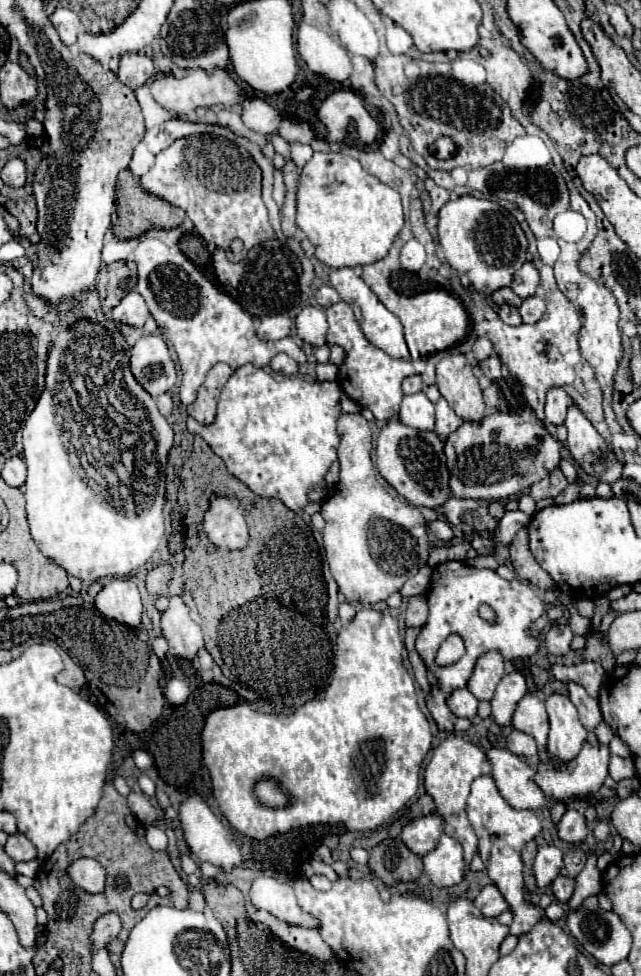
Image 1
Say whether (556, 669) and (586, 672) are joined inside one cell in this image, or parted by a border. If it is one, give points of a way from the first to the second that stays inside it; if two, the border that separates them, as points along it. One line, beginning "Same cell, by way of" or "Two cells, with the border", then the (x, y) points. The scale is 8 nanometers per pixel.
Same cell, by way of (571, 673)

